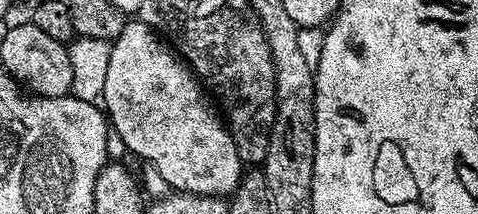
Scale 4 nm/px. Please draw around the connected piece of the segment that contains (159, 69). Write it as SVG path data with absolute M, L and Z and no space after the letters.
M140 20L127 21L126 26L121 30L121 34L113 41L110 49L108 80L106 81L105 90L105 111L108 113L109 121L122 140L123 144L134 154L140 156L145 162L150 162L164 177L169 189L177 193L212 195L214 197L227 197L237 190L239 183L242 181L244 173L244 163L236 151L235 141L232 140L230 129L223 117L219 114L217 107L213 104L211 97L207 94L205 87L199 83L194 72L189 65L173 50L173 47L157 31L144 24Z

